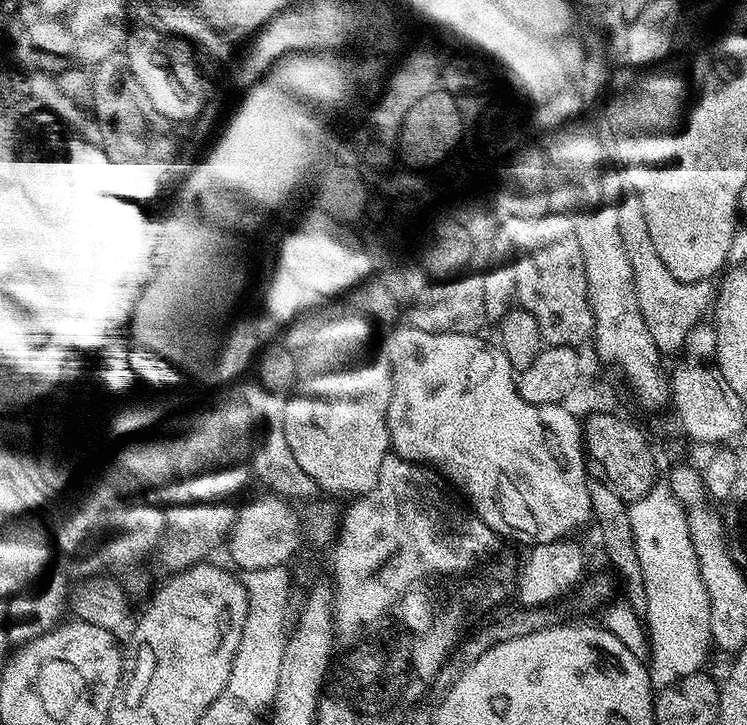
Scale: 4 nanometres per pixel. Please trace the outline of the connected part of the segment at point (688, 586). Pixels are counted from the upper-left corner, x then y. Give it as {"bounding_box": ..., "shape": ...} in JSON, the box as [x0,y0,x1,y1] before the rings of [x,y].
{"bounding_box":[628,482,712,690],"shape":[[[657,482],[641,500],[628,504],[634,546],[638,550],[638,562],[642,566],[644,583],[644,603],[642,616],[646,621],[646,631],[650,655],[646,663],[653,689],[659,690],[701,671],[705,667],[712,631],[710,630],[710,598],[702,582],[698,566],[698,554],[690,538],[688,513],[680,499],[672,492],[667,483]]]}

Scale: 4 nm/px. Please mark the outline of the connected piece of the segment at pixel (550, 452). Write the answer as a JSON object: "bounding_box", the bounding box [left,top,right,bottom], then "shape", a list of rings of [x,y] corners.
{"bounding_box":[388,326,594,546],"shape":[[[405,326],[397,327],[396,341],[393,342],[391,351],[394,353],[394,379],[396,390],[394,403],[389,412],[388,428],[392,432],[391,451],[397,456],[412,460],[416,464],[431,466],[448,481],[449,485],[467,503],[490,530],[494,530],[497,537],[508,540],[517,540],[520,544],[533,546],[540,543],[554,542],[571,537],[579,528],[584,528],[593,523],[594,517],[590,496],[589,465],[586,463],[586,449],[584,446],[584,433],[581,421],[576,420],[574,413],[564,404],[531,404],[520,396],[517,373],[510,366],[510,358],[506,358],[504,349],[495,343],[487,344],[476,334],[454,334],[453,332],[427,332],[421,328]]]}

